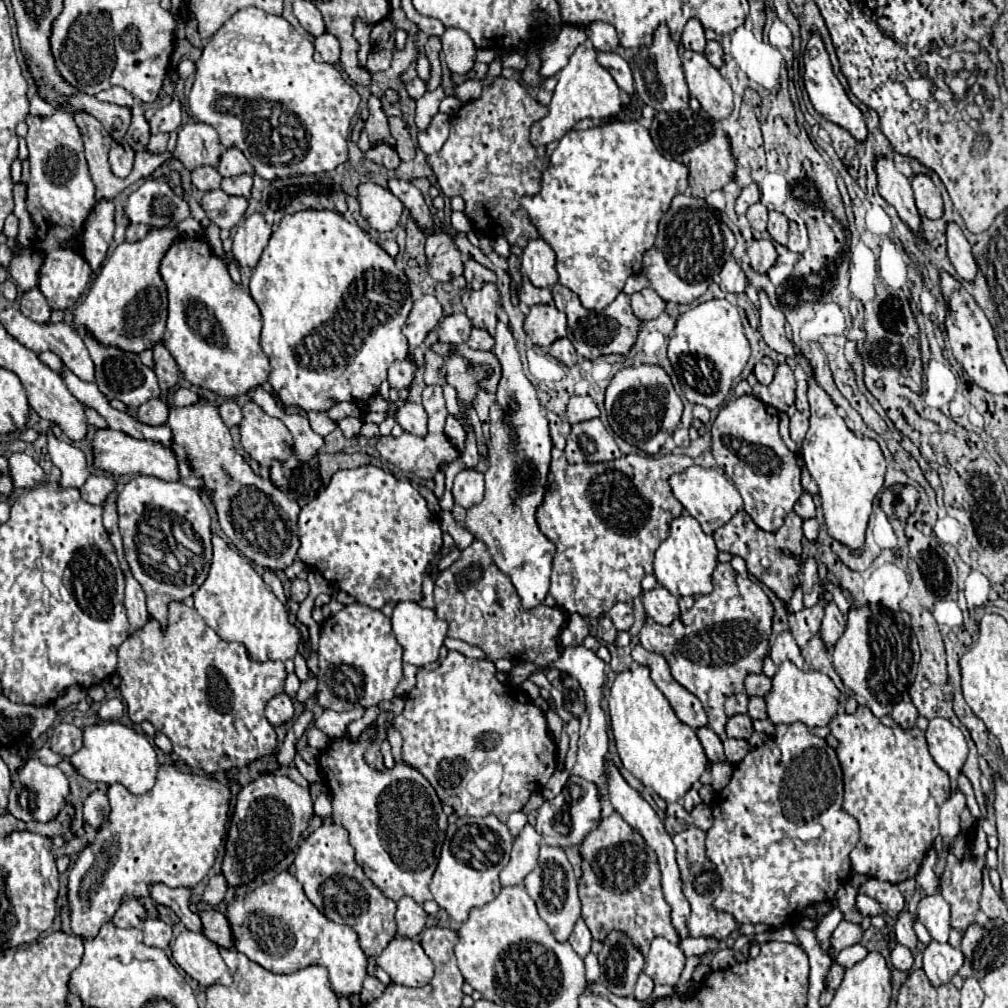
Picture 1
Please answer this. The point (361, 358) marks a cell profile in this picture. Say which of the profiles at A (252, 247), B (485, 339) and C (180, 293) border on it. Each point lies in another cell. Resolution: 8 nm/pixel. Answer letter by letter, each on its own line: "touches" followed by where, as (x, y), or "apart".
A: touches (264, 249)
B: apart
C: touches (260, 333)

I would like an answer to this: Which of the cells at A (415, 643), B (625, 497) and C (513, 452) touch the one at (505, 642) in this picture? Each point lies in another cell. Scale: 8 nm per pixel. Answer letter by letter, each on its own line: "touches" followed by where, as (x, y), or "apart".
A: touches (442, 620)
B: touches (561, 609)
C: touches (506, 576)

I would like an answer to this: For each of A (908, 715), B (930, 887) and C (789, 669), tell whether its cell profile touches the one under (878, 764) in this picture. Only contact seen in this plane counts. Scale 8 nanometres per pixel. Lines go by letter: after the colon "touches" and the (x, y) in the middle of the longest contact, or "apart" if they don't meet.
A: touches (903, 728)
B: touches (922, 861)
C: touches (832, 719)

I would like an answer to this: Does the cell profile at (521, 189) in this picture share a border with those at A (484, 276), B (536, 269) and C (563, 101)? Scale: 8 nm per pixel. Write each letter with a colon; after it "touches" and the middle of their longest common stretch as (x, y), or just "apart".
A: apart
B: touches (530, 240)
C: touches (532, 125)

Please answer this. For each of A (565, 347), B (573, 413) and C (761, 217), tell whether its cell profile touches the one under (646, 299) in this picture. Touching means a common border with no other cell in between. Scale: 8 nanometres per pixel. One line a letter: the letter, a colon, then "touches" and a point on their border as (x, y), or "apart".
A: apart
B: apart
C: apart

